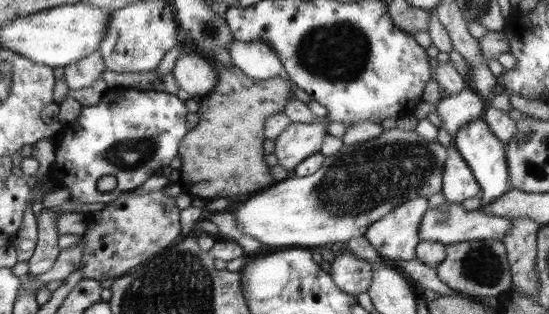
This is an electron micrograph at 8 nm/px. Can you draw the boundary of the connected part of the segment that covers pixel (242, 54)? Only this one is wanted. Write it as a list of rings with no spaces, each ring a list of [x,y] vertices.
[[[233,40],[229,46],[233,65],[254,80],[280,77],[290,80],[278,55],[267,43]]]

